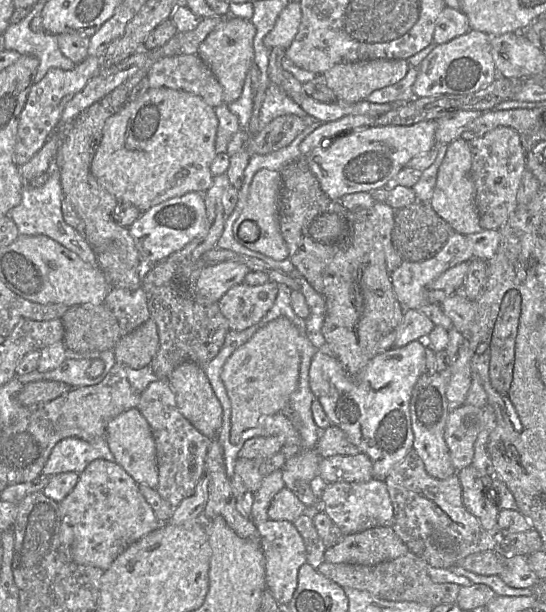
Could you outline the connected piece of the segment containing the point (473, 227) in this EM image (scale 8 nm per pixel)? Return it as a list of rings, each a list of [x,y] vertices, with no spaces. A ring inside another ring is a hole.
[[[459,137],[449,143],[438,169],[433,195],[429,201],[434,211],[451,226],[453,231],[464,236],[482,230],[475,204],[474,184],[470,176],[471,163],[472,156],[467,141]]]

